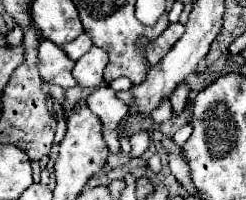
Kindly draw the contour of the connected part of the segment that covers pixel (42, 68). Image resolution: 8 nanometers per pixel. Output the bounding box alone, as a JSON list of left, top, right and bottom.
[37,39,77,89]

